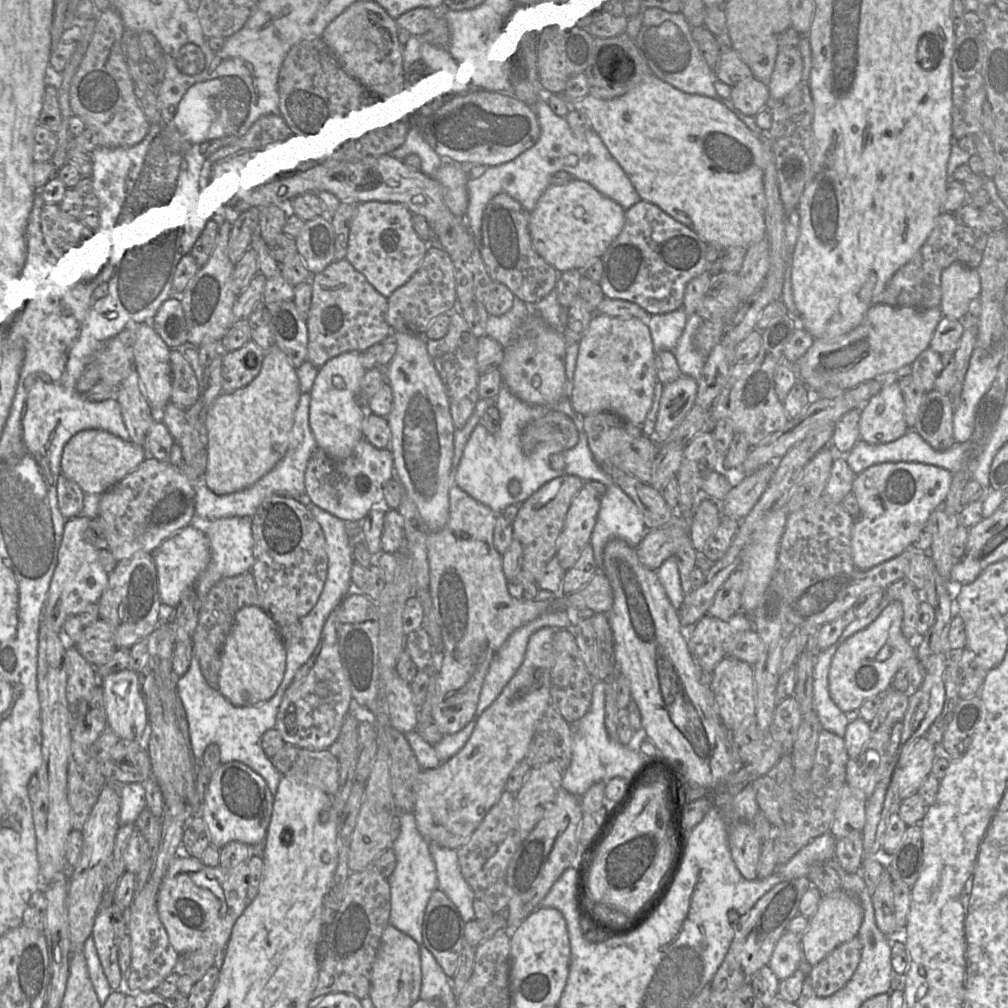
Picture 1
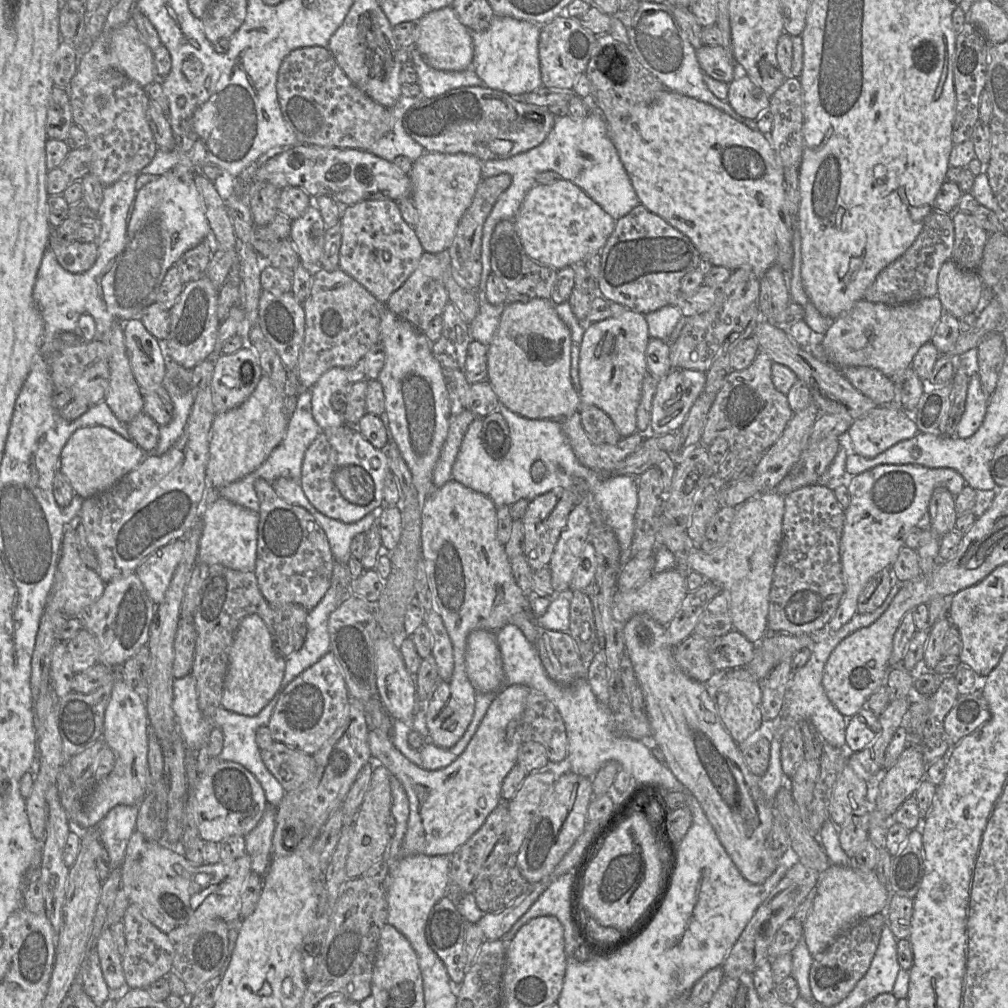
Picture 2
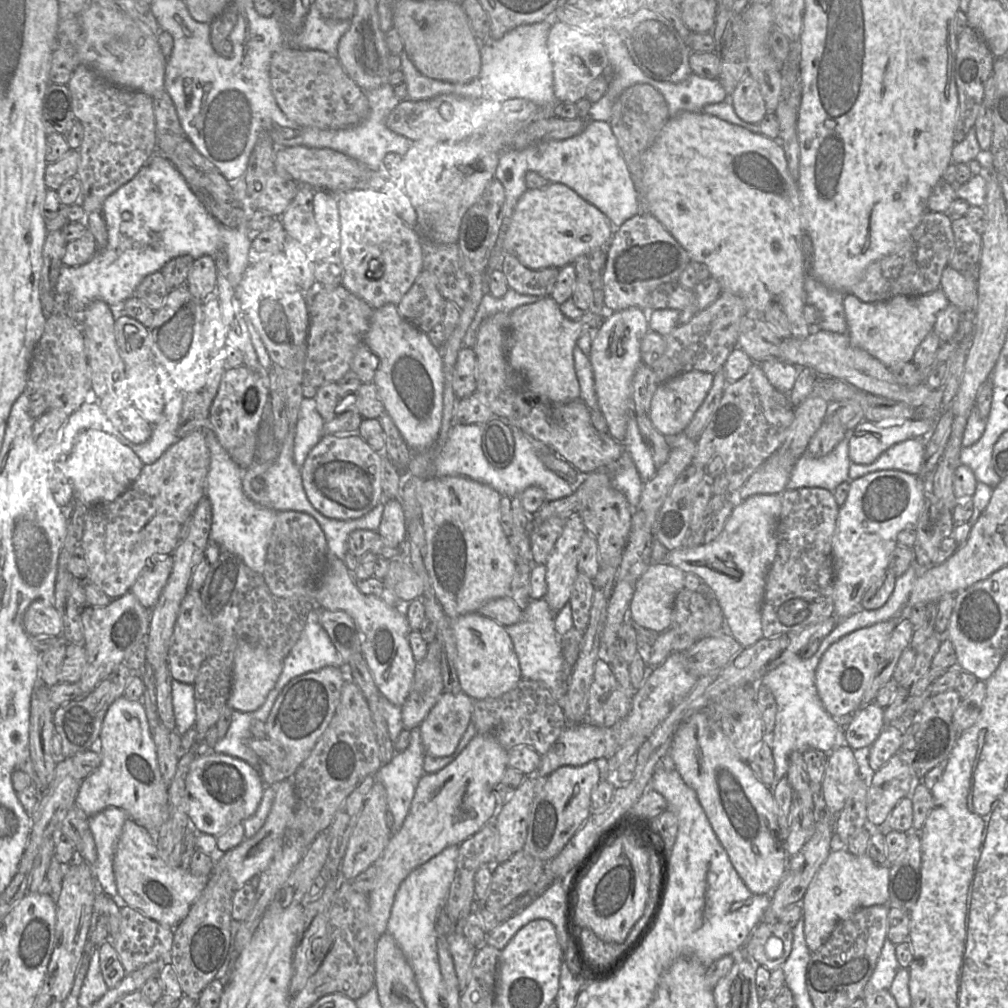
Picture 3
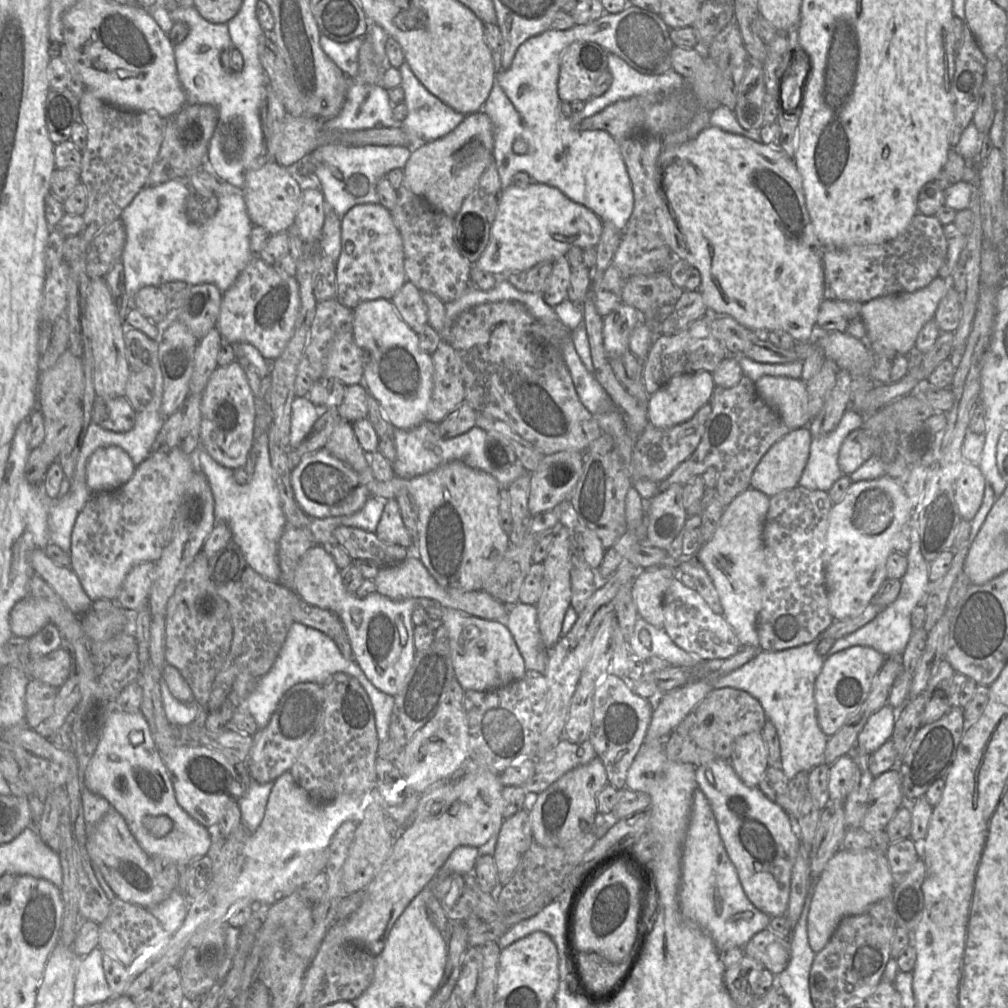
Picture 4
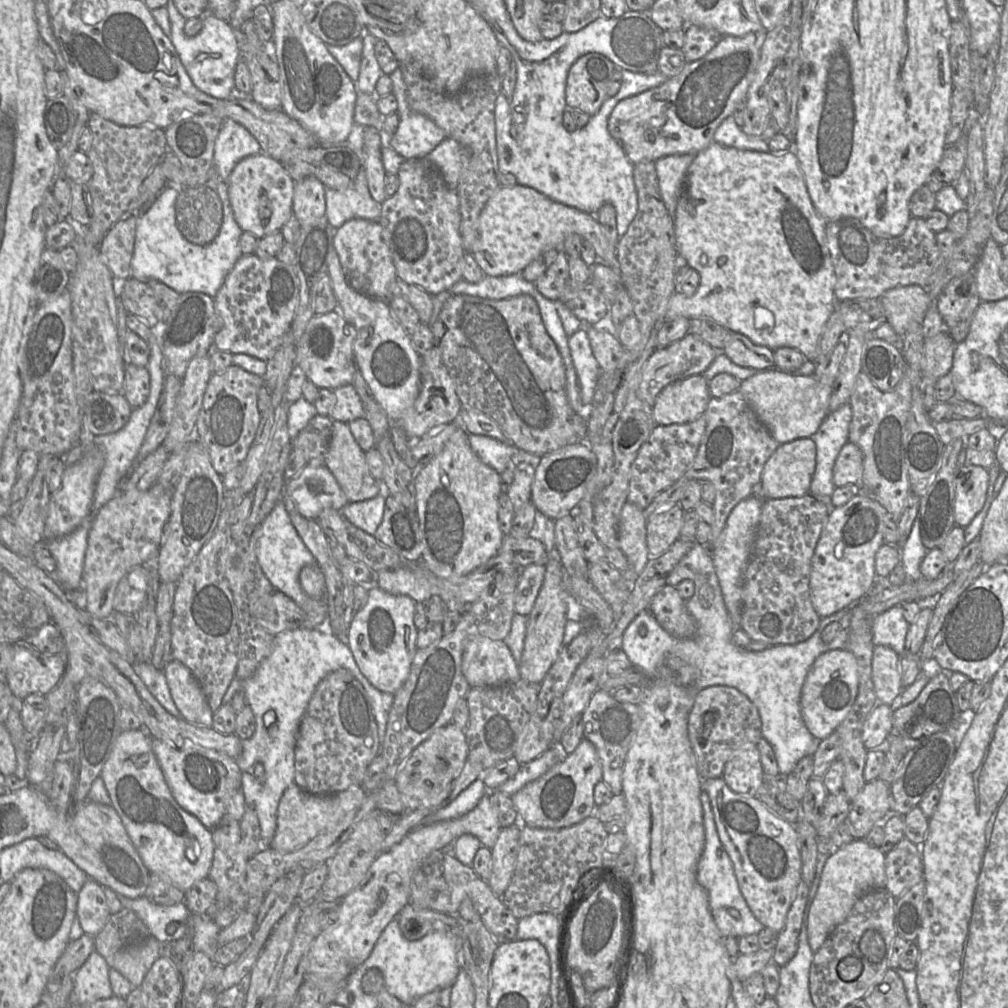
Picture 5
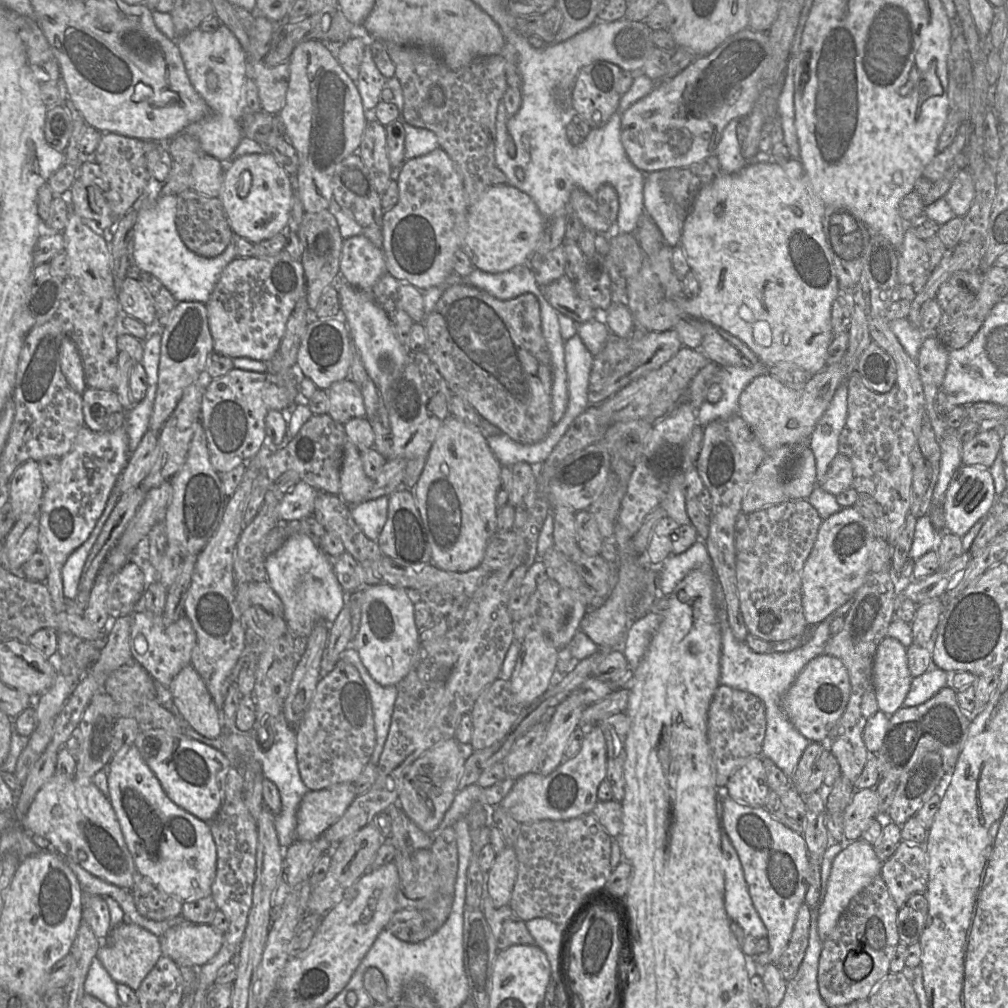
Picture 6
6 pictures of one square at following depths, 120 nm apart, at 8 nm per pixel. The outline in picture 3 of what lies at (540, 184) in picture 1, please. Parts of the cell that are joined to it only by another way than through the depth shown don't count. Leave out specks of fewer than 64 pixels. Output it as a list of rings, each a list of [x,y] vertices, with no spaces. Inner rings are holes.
[[[587,120],[583,130],[571,138],[547,140],[522,149],[505,149],[500,153],[495,170],[495,177],[502,183],[505,196],[501,232],[490,252],[484,275],[485,287],[487,271],[502,269],[505,254],[502,240],[506,231],[506,220],[508,226],[518,199],[528,189],[525,184],[527,171],[535,171],[549,182],[565,184],[606,215],[614,229],[618,229],[625,221],[639,213],[638,194],[619,151],[617,139],[606,121]]]

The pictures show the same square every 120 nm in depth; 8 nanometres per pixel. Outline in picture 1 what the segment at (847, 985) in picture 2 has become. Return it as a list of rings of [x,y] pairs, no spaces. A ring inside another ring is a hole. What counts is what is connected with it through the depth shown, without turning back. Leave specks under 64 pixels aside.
[[[858,936],[841,944],[812,967],[811,986],[819,997],[828,997],[843,988],[857,969],[862,952]]]

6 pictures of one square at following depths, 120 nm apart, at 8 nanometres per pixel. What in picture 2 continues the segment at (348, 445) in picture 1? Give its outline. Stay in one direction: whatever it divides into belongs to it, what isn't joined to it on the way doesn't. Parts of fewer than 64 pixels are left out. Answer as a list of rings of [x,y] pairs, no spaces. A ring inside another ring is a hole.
[[[341,367],[331,368],[330,370],[322,374],[316,384],[310,389],[312,394],[311,408],[313,418],[322,430],[328,428],[337,428],[346,424],[343,414],[336,411],[331,403],[331,398],[335,393],[339,392],[344,395],[346,390],[345,388],[351,384],[347,379],[346,369],[347,368]]]

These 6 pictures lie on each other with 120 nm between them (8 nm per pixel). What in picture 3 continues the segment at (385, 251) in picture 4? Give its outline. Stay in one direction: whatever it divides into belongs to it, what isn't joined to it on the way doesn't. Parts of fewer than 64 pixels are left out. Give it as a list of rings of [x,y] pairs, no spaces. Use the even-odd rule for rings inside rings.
[[[359,191],[354,193],[351,199],[340,200],[339,203],[343,207],[343,230],[339,240],[339,281],[373,309],[387,303],[397,305],[418,270],[418,230],[394,211],[385,191]]]

